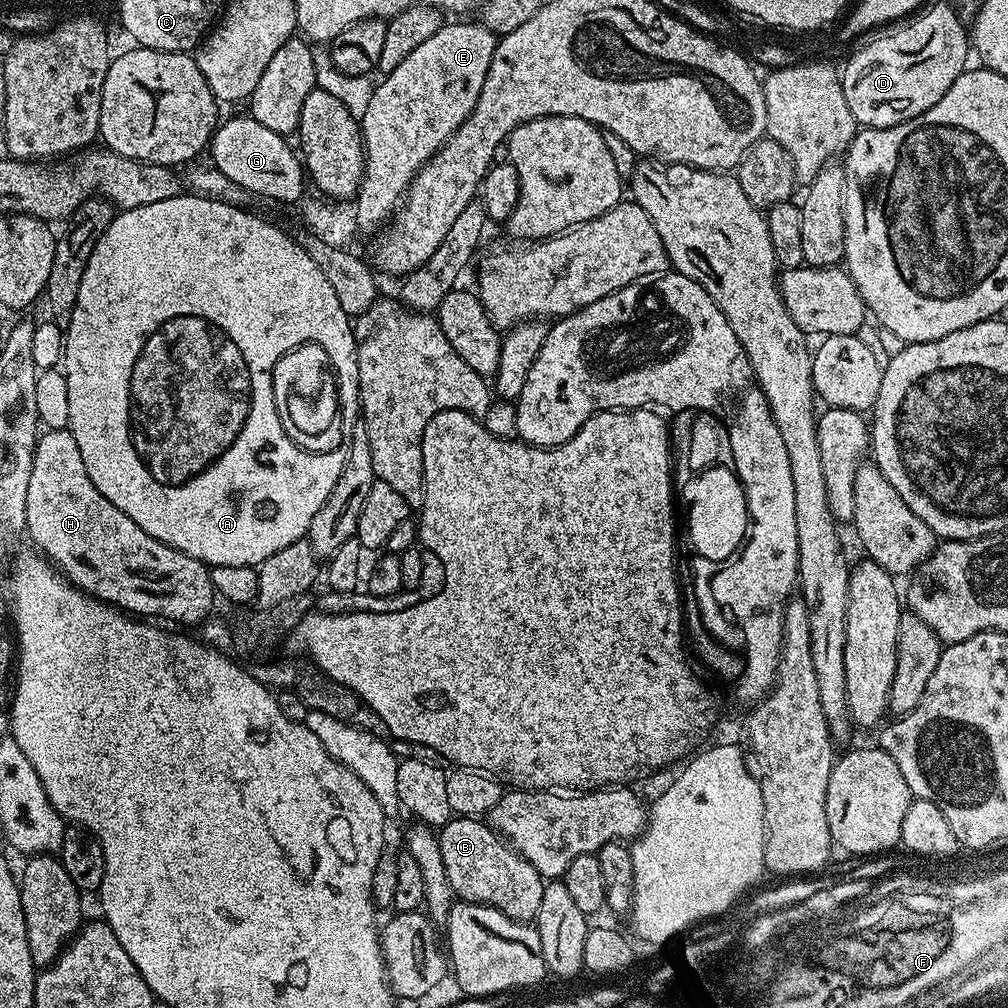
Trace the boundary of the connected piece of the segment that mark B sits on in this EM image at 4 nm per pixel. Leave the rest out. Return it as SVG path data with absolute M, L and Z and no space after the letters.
M456 816L439 829L438 835L442 866L446 866L453 897L502 910L506 918L535 921L545 877L540 876L526 858L519 856L491 824L474 816Z

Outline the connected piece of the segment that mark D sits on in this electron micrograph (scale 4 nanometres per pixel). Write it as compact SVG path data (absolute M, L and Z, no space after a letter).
M951 3L928 6L917 11L907 22L896 26L901 28L894 29L889 36L880 36L865 48L858 49L842 67L840 81L846 94L846 106L850 106L850 114L854 114L857 125L889 128L910 118L918 118L918 114L930 110L930 106L934 106L934 102L938 102L938 98L942 98L942 94L946 94L946 90L950 90L950 86L954 86L954 82L969 67L970 32L960 13Z

